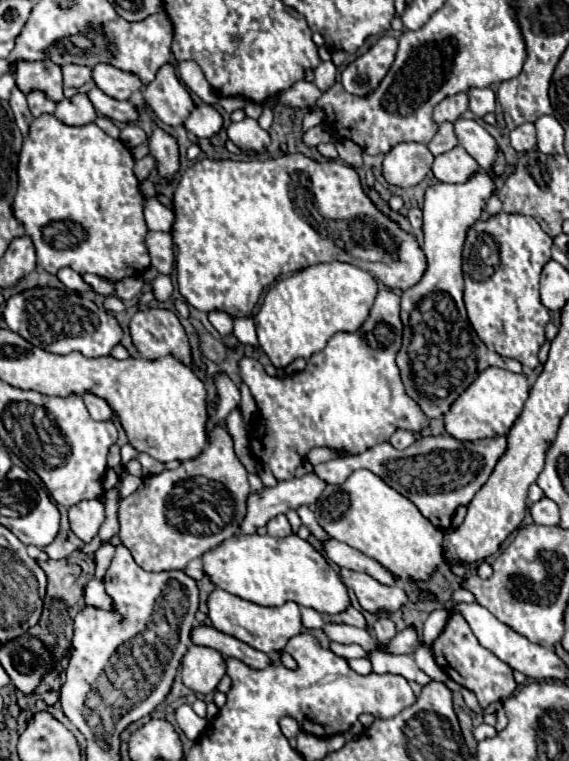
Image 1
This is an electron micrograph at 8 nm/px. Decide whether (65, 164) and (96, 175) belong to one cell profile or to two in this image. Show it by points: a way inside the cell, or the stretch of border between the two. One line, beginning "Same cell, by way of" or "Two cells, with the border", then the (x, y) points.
Same cell, by way of (95, 172)

